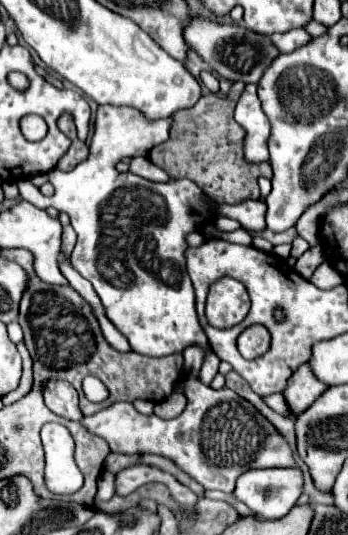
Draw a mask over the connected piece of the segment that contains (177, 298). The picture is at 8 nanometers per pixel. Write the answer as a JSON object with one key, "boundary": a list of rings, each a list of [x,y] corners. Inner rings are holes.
{"boundary":[[[98,106],[88,160],[66,174],[58,168],[48,172],[56,194],[46,198],[28,180],[18,182],[18,188],[22,200],[42,210],[54,206],[58,212],[70,216],[72,228],[78,234],[70,256],[72,266],[92,282],[106,308],[106,316],[128,338],[132,350],[156,358],[182,354],[186,348],[198,346],[206,352],[200,368],[200,382],[210,384],[218,374],[220,358],[210,348],[196,316],[194,290],[186,270],[186,236],[198,232],[200,224],[204,226],[220,216],[234,218],[244,230],[258,234],[266,228],[266,204],[262,200],[248,200],[236,206],[216,204],[208,200],[192,180],[150,182],[114,168],[120,158],[148,155],[156,144],[168,138],[168,128],[170,118],[146,122],[146,118],[132,108]],[[140,240],[142,250],[136,254],[134,250]]]}

